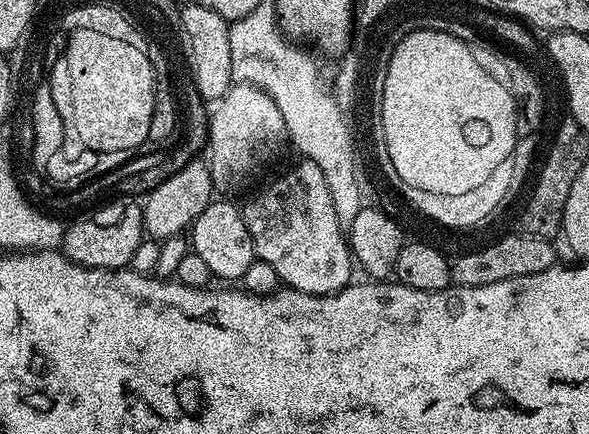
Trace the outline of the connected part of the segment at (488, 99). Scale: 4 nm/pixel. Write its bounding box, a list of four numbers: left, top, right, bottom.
[378,31,518,194]

